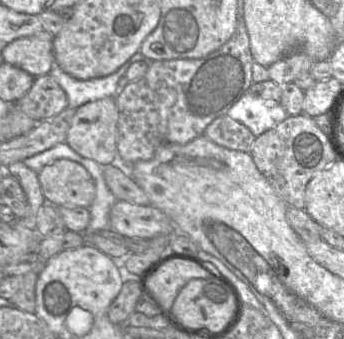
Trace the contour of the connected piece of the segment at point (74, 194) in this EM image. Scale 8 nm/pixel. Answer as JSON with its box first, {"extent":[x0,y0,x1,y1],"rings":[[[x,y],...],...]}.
{"extent":[38,159,96,208],"rings":[[[60,159],[44,166],[38,173],[46,202],[57,206],[88,208],[96,189],[88,170],[76,161]]]}

